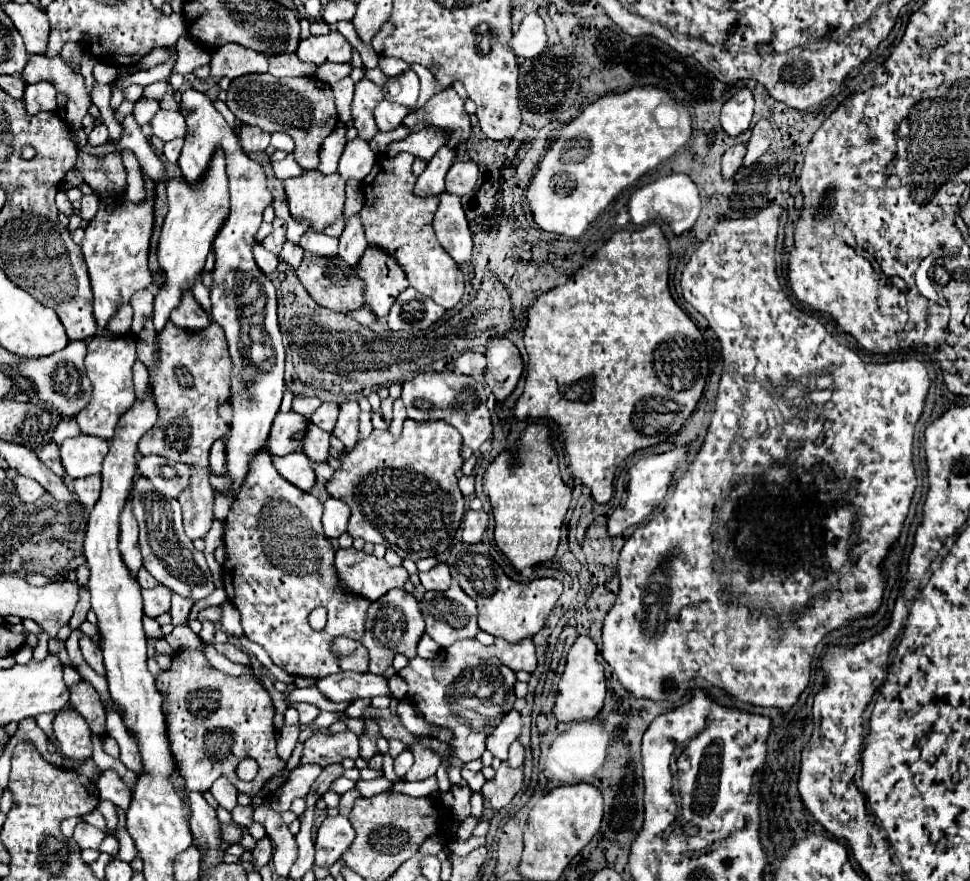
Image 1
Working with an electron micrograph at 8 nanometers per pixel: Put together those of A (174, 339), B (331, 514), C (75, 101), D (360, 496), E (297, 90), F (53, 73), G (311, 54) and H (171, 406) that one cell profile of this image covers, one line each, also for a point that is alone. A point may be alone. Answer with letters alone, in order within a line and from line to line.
A H
B
C F
D
E
G

